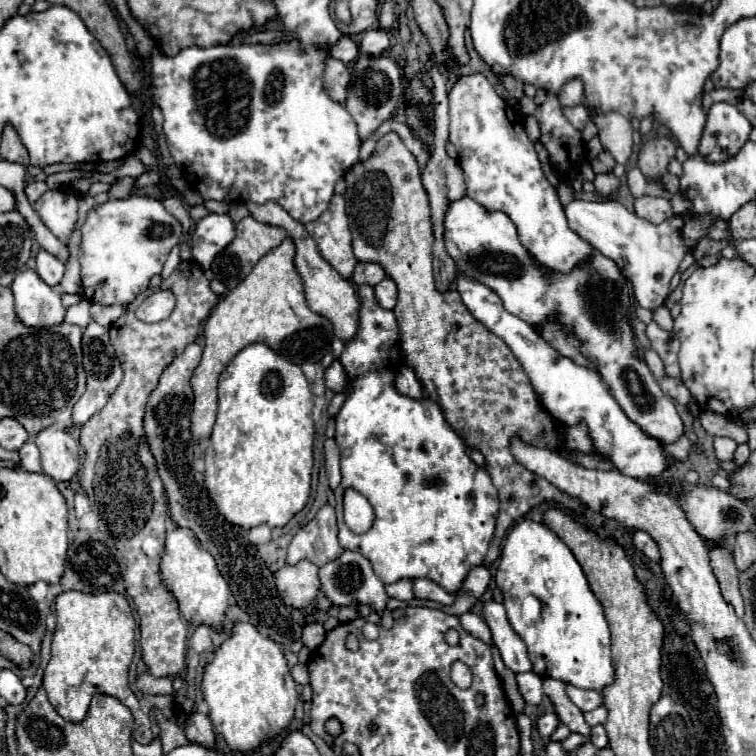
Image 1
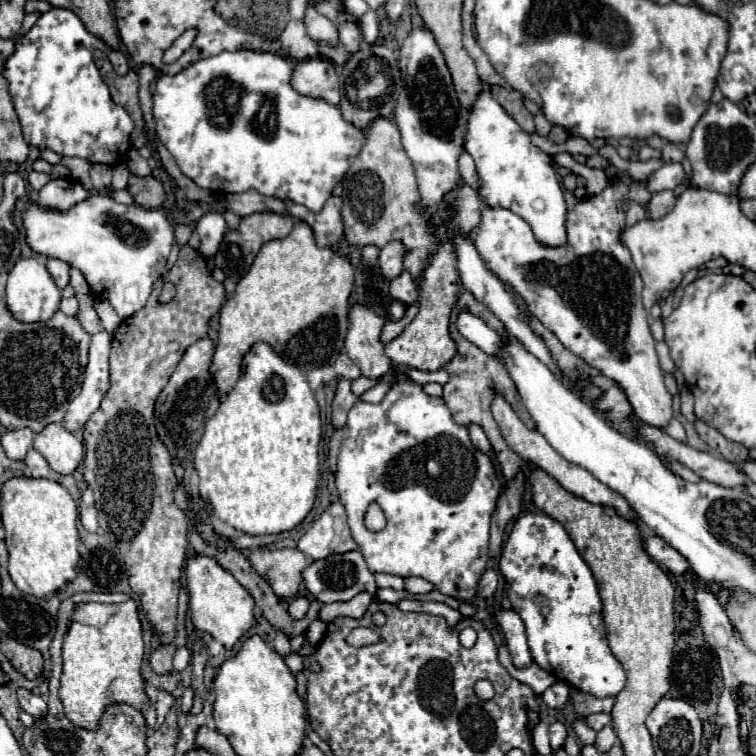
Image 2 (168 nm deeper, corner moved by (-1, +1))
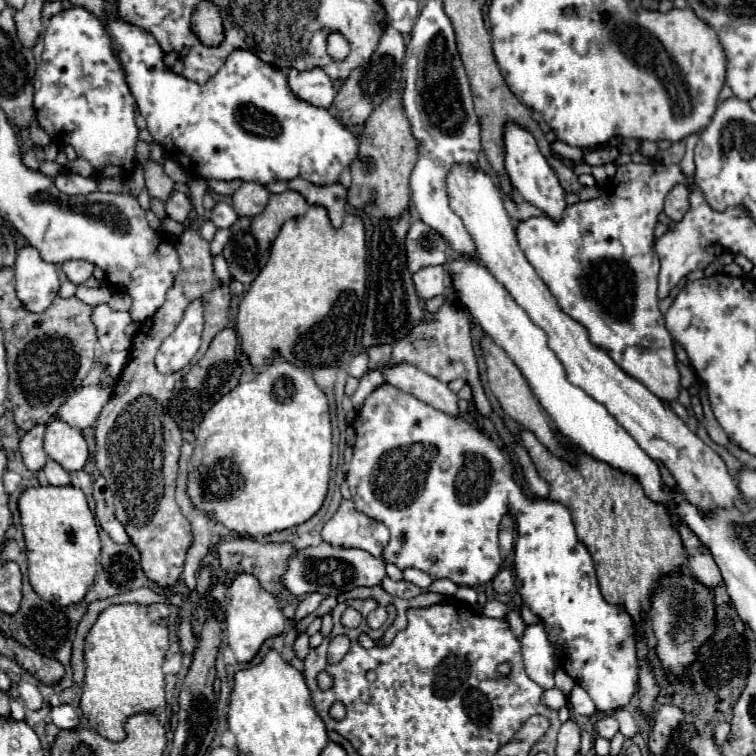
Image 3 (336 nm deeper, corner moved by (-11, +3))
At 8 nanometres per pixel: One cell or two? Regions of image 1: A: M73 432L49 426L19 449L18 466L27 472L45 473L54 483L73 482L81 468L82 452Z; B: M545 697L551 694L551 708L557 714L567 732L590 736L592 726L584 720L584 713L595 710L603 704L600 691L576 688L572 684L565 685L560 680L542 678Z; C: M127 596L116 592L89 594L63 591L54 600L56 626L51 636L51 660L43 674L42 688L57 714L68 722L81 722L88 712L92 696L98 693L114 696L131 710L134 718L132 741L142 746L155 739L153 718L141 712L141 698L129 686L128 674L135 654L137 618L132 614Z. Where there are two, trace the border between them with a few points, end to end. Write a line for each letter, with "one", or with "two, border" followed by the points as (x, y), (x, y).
A: two, border (33, 438), (39, 452), (39, 461), (43, 472)
B: two, border (566, 685), (564, 688), (566, 695), (584, 712)
C: one

